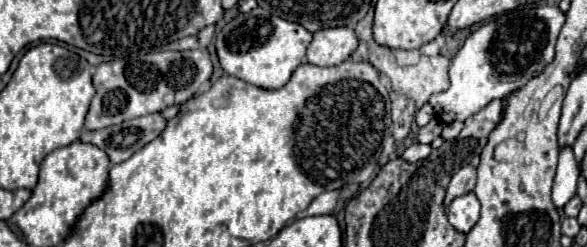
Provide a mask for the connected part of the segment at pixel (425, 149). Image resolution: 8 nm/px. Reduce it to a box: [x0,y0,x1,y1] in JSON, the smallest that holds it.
[402,143,431,162]

